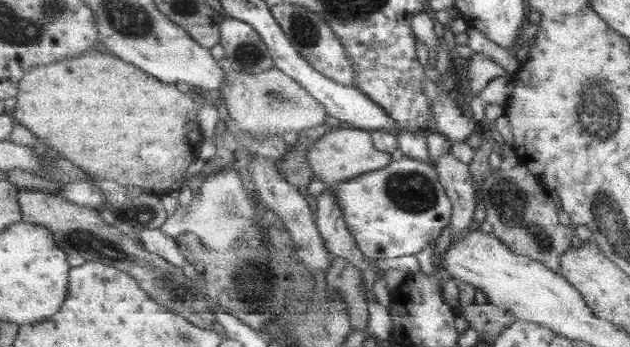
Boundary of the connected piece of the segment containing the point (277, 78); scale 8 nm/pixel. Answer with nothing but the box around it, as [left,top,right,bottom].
[220,60,330,139]

